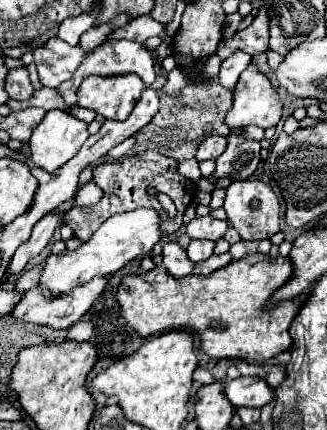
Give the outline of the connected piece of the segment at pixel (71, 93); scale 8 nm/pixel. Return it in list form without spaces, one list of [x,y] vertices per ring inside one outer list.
[[[115,40],[115,42],[107,42],[99,48],[95,48],[95,52],[77,68],[75,76],[63,84],[59,84],[59,94],[63,96],[65,104],[75,104],[75,92],[79,88],[79,84],[91,76],[91,74],[97,74],[97,76],[123,76],[123,74],[137,74],[147,86],[151,86],[155,82],[155,66],[153,66],[153,58],[151,54],[147,52],[147,48],[143,44],[135,44],[131,40]]]

